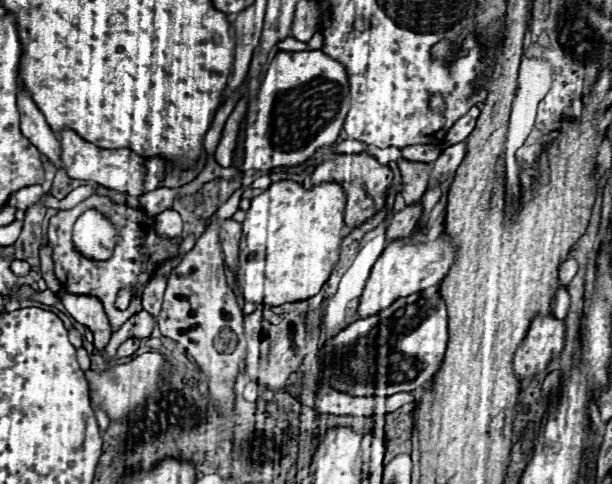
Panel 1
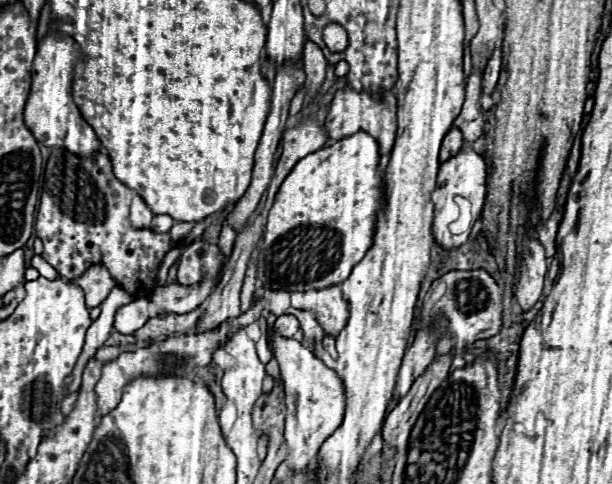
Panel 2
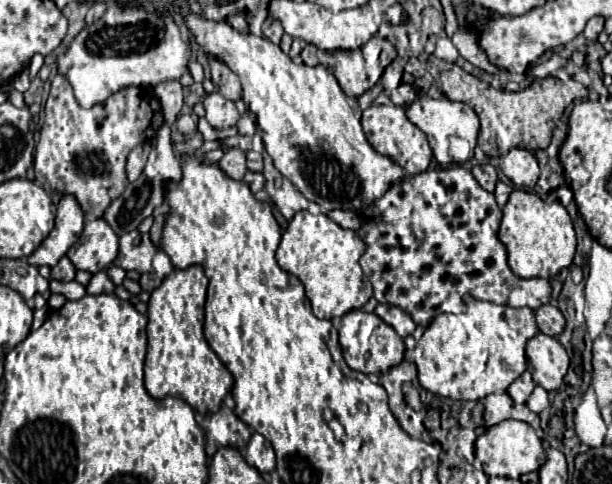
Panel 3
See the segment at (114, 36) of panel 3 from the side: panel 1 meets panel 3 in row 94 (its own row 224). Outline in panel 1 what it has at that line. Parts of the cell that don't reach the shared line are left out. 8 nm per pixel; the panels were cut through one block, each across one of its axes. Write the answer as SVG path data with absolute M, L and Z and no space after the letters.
M88 210L76 220L72 238L76 250L82 256L92 260L106 260L112 256L116 232L114 226L100 212Z

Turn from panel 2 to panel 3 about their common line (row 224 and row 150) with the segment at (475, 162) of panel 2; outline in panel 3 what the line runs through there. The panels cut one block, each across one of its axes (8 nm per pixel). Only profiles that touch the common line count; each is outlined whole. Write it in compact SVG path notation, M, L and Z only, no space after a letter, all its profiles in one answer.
M418 96L412 104L406 106L406 116L412 124L416 124L428 138L430 142L430 148L434 150L434 158L442 164L442 166L450 166L452 164L452 158L448 154L448 132L456 134L458 138L464 138L470 142L470 146L476 146L476 138L478 138L478 130L480 130L480 122L478 122L478 116L476 112L464 104L464 102L454 102L454 100L448 100L448 98L430 98L430 96Z

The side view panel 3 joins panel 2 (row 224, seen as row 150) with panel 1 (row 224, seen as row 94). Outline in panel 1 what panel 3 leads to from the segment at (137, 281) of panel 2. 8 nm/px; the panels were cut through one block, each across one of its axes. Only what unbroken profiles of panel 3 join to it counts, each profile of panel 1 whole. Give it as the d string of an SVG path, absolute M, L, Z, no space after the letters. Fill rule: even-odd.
M90 196L86 200L82 200L80 204L76 204L70 210L58 210L58 214L54 218L50 218L48 224L48 244L52 246L52 262L54 262L54 274L58 278L58 282L62 284L62 288L70 294L88 294L88 296L98 296L104 304L104 310L110 318L112 330L118 330L118 326L122 326L122 322L126 322L126 318L134 316L136 312L142 310L142 290L146 286L146 282L152 278L152 274L158 270L158 266L162 266L166 260L172 260L178 256L178 248L182 244L182 238L160 238L156 232L156 222L152 216L148 216L142 210L142 226L140 226L140 208L130 208L126 204L116 204L104 196ZM86 210L98 210L102 216L108 218L108 222L114 226L116 230L116 246L114 252L108 260L90 260L84 258L74 242L72 242L72 226L74 222L86 212ZM130 286L134 290L132 302L128 310L118 310L114 308L114 298L118 294L120 288Z

